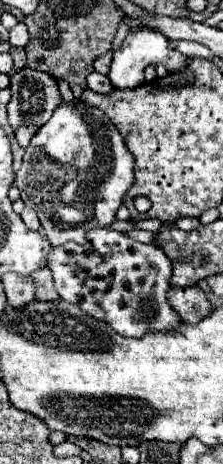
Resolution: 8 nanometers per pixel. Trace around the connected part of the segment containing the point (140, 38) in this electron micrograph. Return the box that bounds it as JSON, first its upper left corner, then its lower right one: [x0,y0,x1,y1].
[108,30,186,90]

